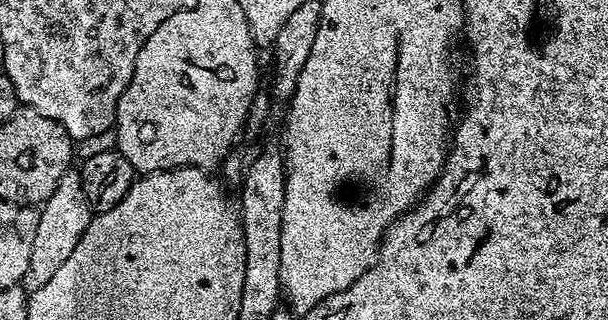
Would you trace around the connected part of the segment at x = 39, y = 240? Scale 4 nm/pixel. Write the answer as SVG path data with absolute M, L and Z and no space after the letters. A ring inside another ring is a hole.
M78 169L68 170L61 180L57 180L57 188L53 188L53 196L43 203L39 210L37 220L37 232L33 235L33 252L29 255L29 278L32 283L42 284L45 280L50 280L53 272L69 260L69 255L73 248L77 248L77 240L89 228L93 211L89 200L85 196L83 187L83 176Z

